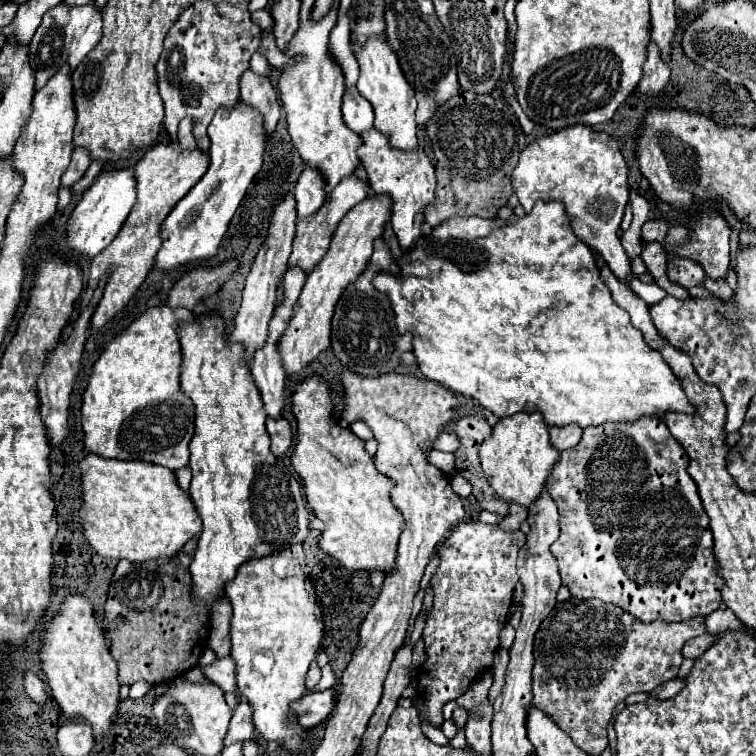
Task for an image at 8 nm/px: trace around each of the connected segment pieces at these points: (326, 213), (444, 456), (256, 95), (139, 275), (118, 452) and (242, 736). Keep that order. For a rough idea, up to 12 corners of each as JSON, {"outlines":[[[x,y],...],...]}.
{"outlines":[[[343,178],[315,214],[297,220],[289,266],[307,274],[331,244],[337,222],[369,184]],[[434,449],[428,460],[445,474],[455,471],[453,453]],[[245,70],[241,100],[255,106],[271,134],[281,106],[269,78]],[[193,120],[135,166],[137,202],[91,262],[107,280],[91,318],[111,320],[137,292],[161,248],[173,206],[209,168]],[[153,306],[105,346],[81,404],[103,458],[187,466],[177,322]],[[247,700],[233,710],[225,747],[252,738],[255,728]]]}

